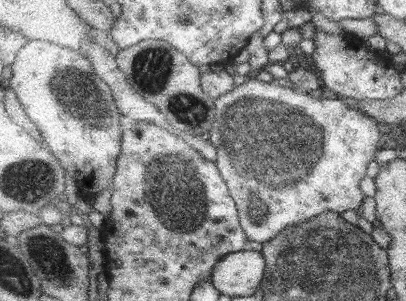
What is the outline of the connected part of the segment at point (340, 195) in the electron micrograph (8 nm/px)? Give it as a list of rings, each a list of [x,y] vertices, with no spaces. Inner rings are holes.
[[[246,78],[232,92],[217,98],[216,104],[217,119],[209,140],[218,149],[216,164],[237,203],[241,226],[249,241],[264,244],[286,228],[304,224],[328,211],[339,214],[347,210],[357,212],[360,228],[372,234],[375,228],[362,214],[366,196],[361,182],[368,177],[369,164],[381,149],[378,144],[386,130],[383,124],[342,98],[326,93],[300,92],[273,81],[263,82],[254,78]],[[228,150],[236,150],[238,154],[244,154],[244,158],[230,158],[226,156]]]

